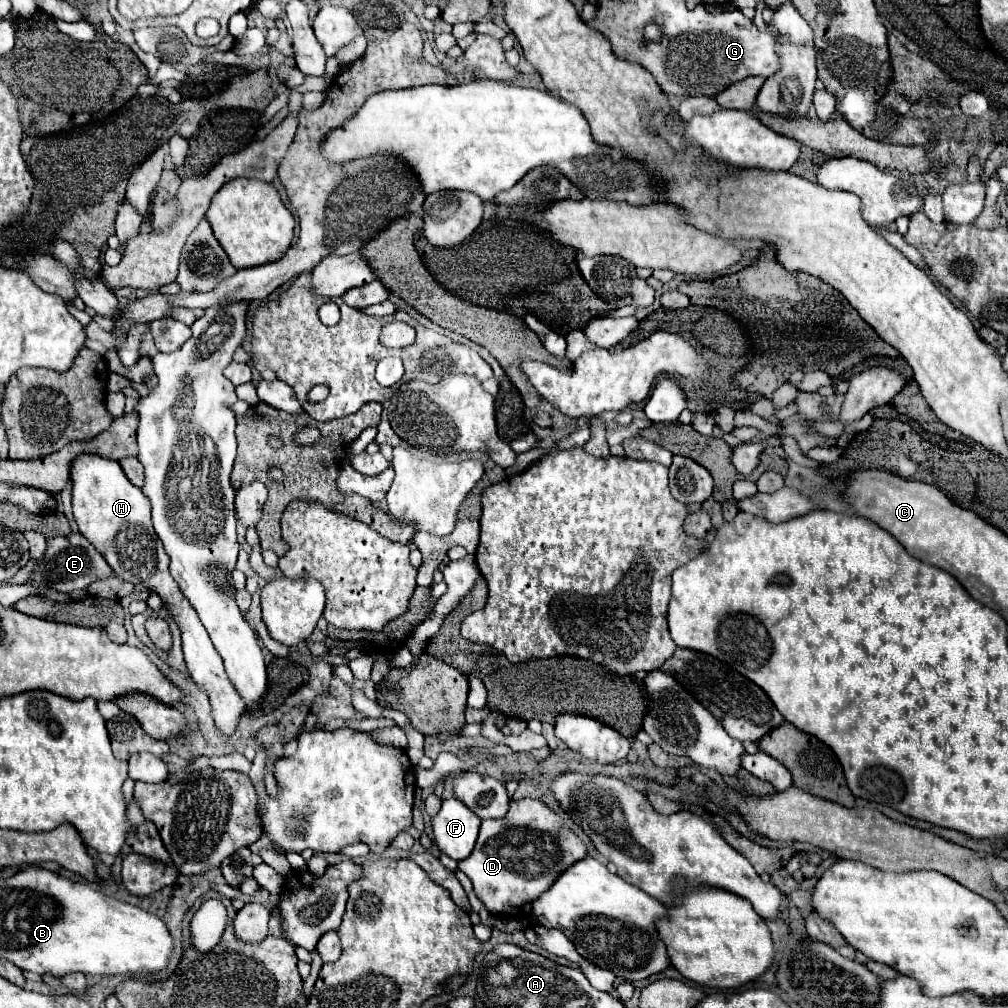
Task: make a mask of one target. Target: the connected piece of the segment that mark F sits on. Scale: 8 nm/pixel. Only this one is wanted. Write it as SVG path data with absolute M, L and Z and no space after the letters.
M457 798L441 802L441 810L431 818L435 844L453 860L463 860L473 852L481 820Z

